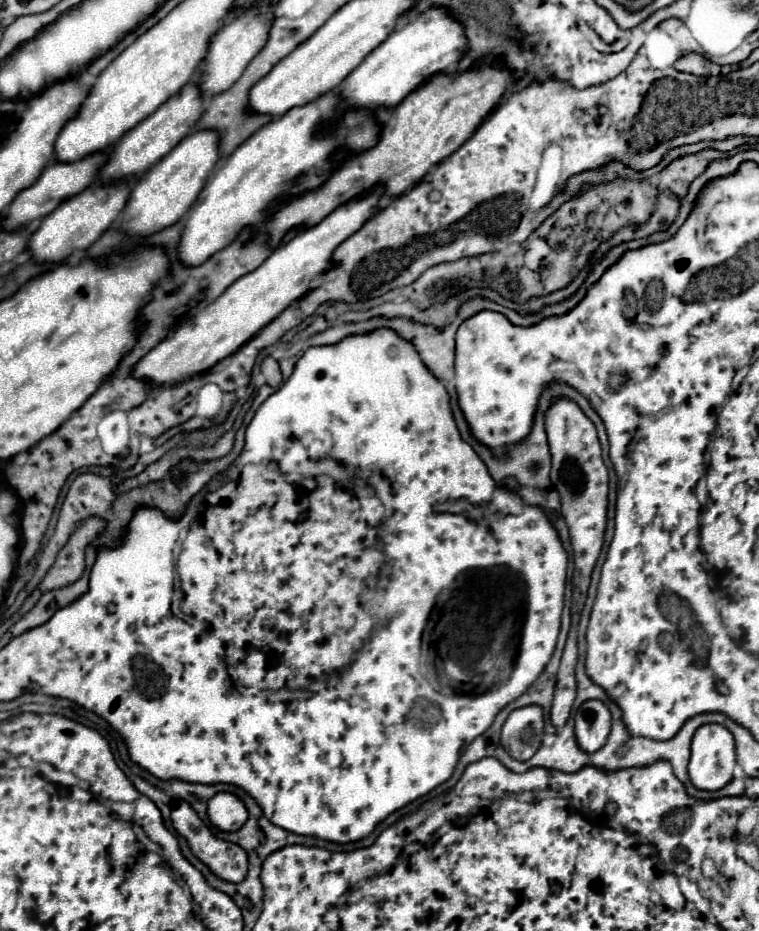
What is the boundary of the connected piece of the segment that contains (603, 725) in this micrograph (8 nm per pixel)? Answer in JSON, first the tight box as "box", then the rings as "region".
{"box":[574,699,612,753],"region":[[[596,699],[584,701],[582,707],[578,709],[574,721],[576,721],[578,745],[586,753],[594,753],[606,743],[606,739],[610,735],[612,717],[610,717],[608,707],[604,707],[604,703],[600,703]]]}

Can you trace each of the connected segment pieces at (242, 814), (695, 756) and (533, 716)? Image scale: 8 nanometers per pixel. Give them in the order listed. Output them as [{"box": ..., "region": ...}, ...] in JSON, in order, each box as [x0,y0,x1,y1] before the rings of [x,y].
[{"box":[208,793,248,831],"region":[[[216,793],[208,801],[208,817],[222,831],[238,831],[248,819],[244,803],[232,793]]]},{"box":[688,723,736,791],"region":[[[718,723],[698,727],[692,739],[692,755],[688,763],[690,781],[704,791],[722,789],[732,777],[736,767],[734,737]]]},{"box":[500,705,544,761],"region":[[[526,705],[514,709],[508,715],[502,727],[500,741],[510,757],[518,761],[528,761],[542,745],[542,737],[544,737],[544,711],[540,705]]]}]

